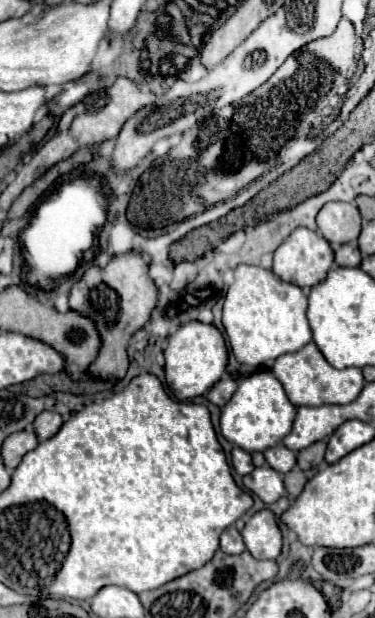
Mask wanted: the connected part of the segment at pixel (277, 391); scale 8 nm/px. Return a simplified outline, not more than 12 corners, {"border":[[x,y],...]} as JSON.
{"border":[[269,372],[243,378],[221,434],[245,452],[281,444],[295,406]]}

